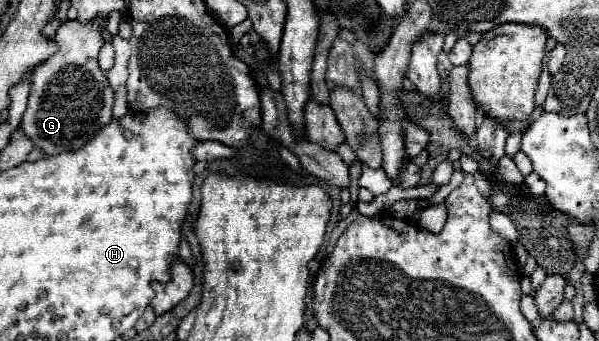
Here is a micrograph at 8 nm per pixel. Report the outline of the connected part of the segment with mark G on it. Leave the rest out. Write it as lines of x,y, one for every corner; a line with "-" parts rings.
105,17
87,25
79,21
63,23
55,35
55,43
59,45
57,53
37,65
31,75
29,103
19,127
45,155
77,151
113,119
113,91
97,65
97,55
103,45
99,27
105,27

